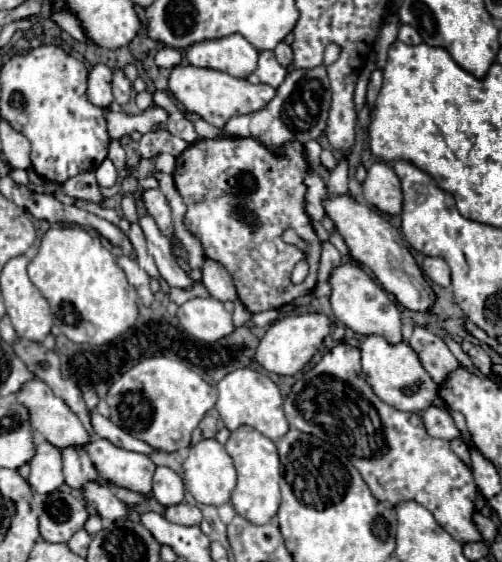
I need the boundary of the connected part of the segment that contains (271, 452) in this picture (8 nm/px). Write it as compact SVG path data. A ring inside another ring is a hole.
M240 426L234 430L224 444L226 452L232 456L236 472L238 472L238 482L232 492L232 506L240 516L254 524L266 524L270 522L280 506L280 462L278 462L278 450L276 444L260 434L258 430L250 426Z

